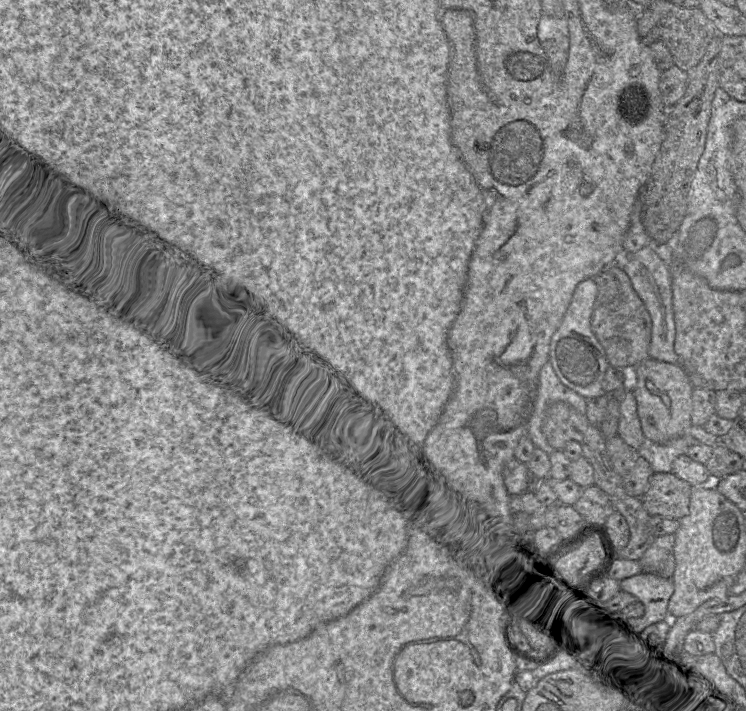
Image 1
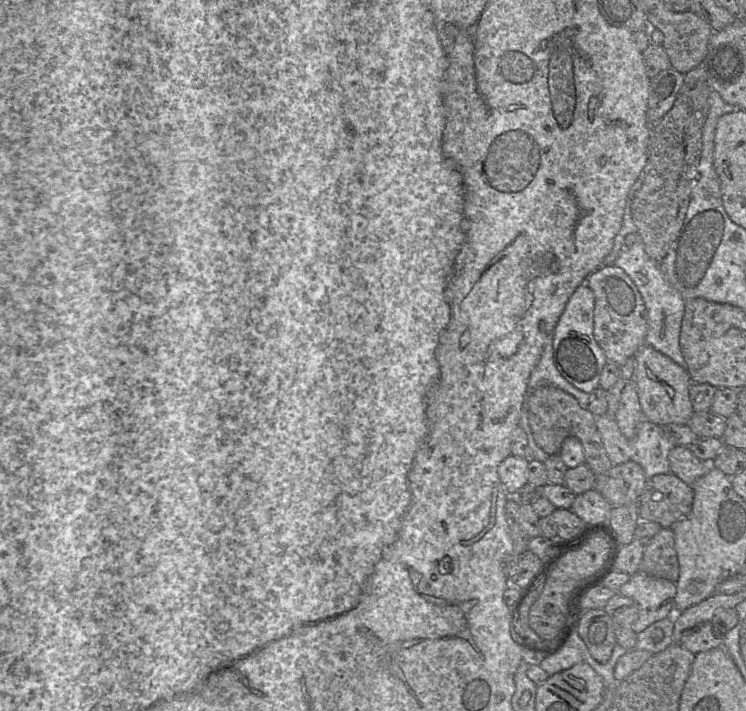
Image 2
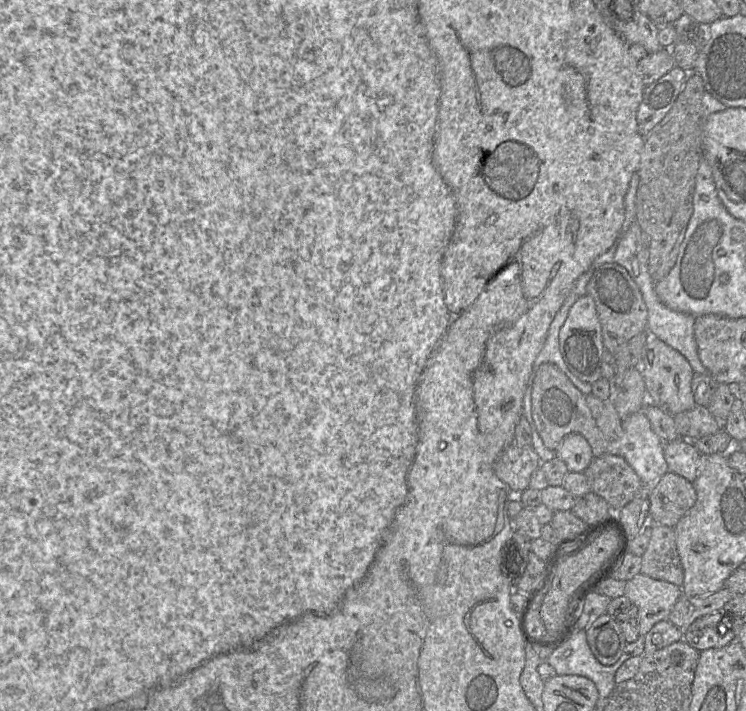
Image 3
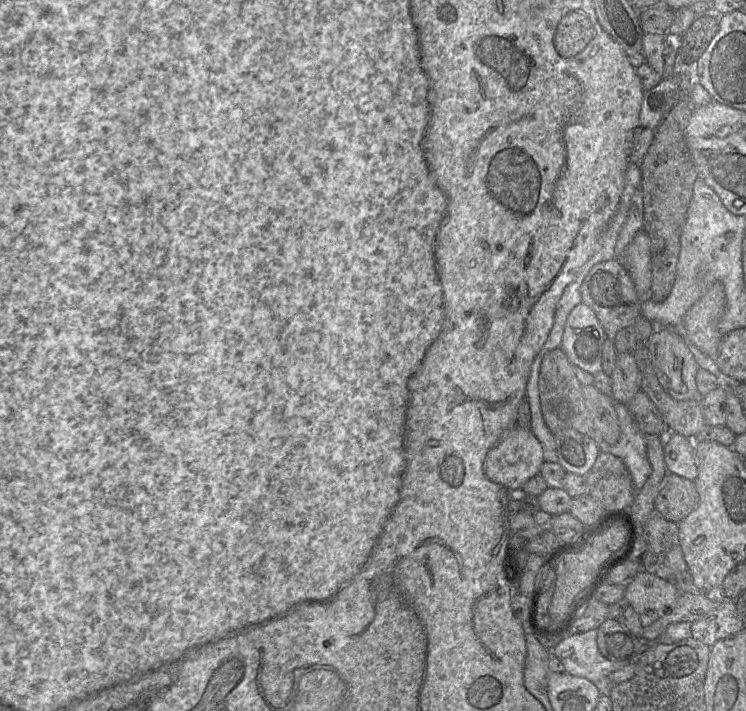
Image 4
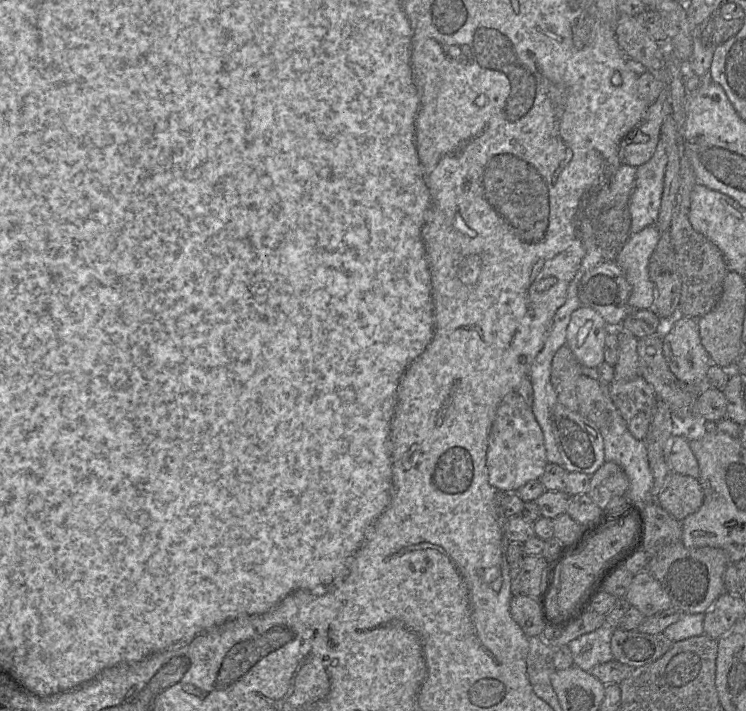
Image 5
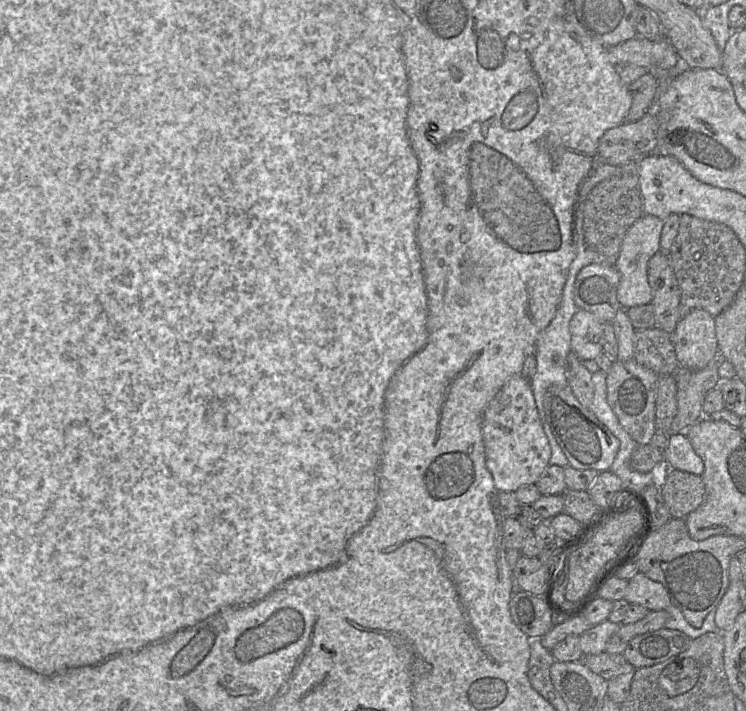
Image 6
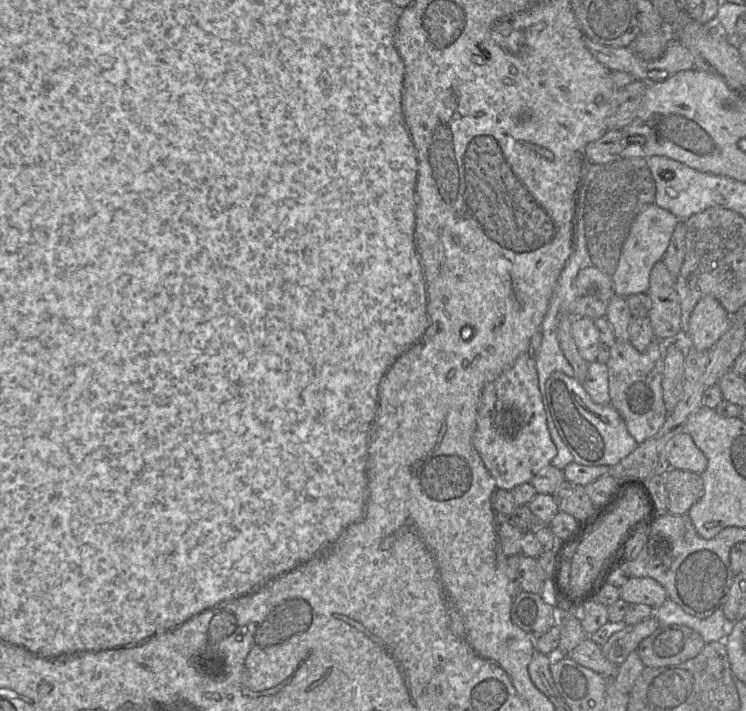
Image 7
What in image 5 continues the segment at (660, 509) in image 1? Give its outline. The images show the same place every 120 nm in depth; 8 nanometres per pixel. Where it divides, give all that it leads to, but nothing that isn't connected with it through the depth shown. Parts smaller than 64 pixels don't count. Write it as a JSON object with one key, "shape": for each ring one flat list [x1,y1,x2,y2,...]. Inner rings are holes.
{"shape":[[670,471,656,500,667,513,681,522,701,507,704,493,698,478]]}

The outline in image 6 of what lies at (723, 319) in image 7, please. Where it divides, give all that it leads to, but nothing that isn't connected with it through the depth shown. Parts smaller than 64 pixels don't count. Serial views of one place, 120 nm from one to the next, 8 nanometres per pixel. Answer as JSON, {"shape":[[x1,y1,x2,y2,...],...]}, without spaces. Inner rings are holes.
{"shape":[[693,309,686,316,680,318,671,338,680,367,700,370,719,357,715,317,704,309]]}

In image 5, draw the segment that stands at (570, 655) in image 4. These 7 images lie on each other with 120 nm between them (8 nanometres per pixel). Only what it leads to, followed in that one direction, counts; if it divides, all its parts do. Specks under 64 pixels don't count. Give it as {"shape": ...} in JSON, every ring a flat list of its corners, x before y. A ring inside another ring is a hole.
{"shape":[[605,623,593,632,569,642,567,645,573,656,573,666,591,672,595,666,613,660,611,637,614,629]]}

